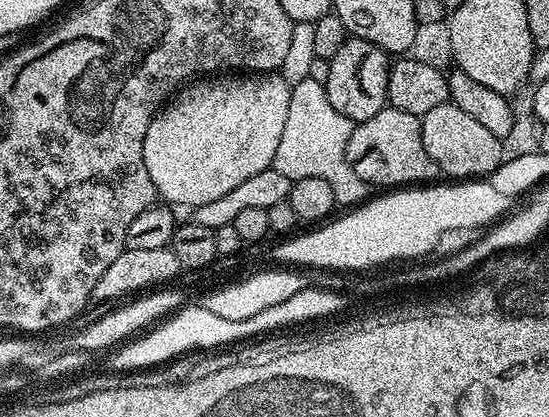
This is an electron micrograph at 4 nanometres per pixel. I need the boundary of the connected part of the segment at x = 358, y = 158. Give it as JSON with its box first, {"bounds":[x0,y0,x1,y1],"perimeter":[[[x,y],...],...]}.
{"bounds":[346,105,440,189],"perimeter":[[[389,105],[376,113],[376,117],[368,117],[368,121],[355,126],[352,137],[348,137],[346,156],[356,177],[360,177],[374,189],[426,185],[437,180],[434,178],[439,178],[440,175],[436,161],[432,161],[432,157],[428,157],[428,149],[424,149],[421,118]]]}

